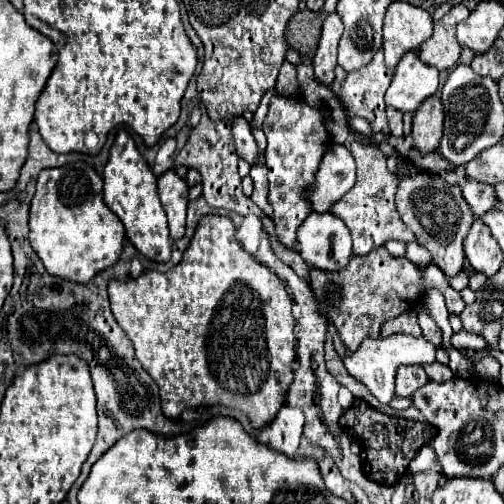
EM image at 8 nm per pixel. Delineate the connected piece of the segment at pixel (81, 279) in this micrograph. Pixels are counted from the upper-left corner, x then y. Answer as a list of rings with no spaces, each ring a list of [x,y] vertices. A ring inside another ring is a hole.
[[[77,161],[43,169],[29,213],[29,241],[51,275],[73,283],[87,283],[99,271],[117,263],[123,251],[125,227],[103,201],[103,179],[87,163]]]

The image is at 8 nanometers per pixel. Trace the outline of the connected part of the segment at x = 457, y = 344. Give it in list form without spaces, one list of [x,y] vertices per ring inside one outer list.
[[[465,329],[457,331],[451,335],[451,347],[463,351],[463,349],[485,349],[485,339],[475,335],[475,333],[467,333]]]

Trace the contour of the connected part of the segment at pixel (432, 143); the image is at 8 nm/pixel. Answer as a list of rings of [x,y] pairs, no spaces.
[[[429,97],[419,105],[413,117],[411,139],[421,153],[433,153],[443,135],[443,105],[439,97]]]

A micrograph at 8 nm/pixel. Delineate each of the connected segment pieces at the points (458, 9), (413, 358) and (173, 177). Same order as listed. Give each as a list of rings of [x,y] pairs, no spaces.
[[[457,3],[445,17],[435,21],[433,35],[419,49],[419,57],[423,63],[437,67],[439,71],[449,71],[457,67],[461,45],[455,39],[455,25],[463,21],[467,15],[469,15],[469,9],[463,3]]]
[[[391,335],[391,337],[379,337],[371,339],[367,337],[361,347],[355,353],[349,353],[343,361],[351,377],[367,385],[367,389],[377,397],[381,403],[389,403],[395,397],[395,375],[401,365],[425,365],[425,363],[435,363],[435,351],[443,345],[433,345],[425,337],[413,337],[413,335]]]
[[[171,169],[157,179],[159,199],[169,219],[169,231],[173,239],[181,239],[185,235],[185,217],[189,203],[189,187],[187,183]]]

